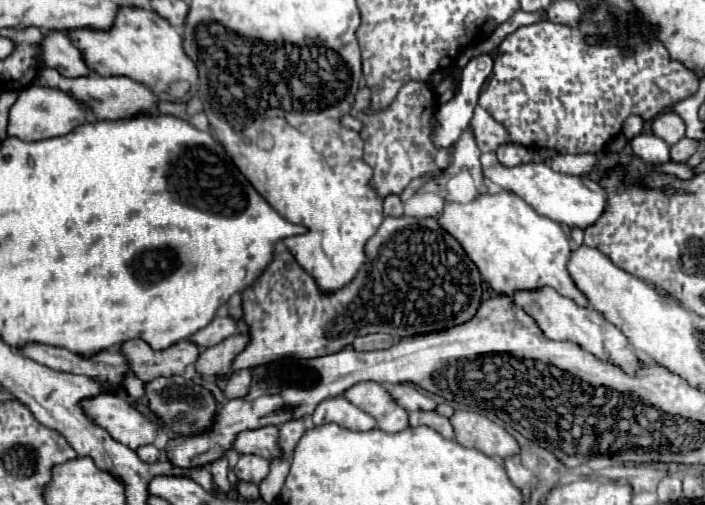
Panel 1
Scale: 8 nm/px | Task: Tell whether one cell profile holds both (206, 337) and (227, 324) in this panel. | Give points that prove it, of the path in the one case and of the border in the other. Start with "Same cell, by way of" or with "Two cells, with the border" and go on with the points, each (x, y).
Same cell, by way of (220, 332)

